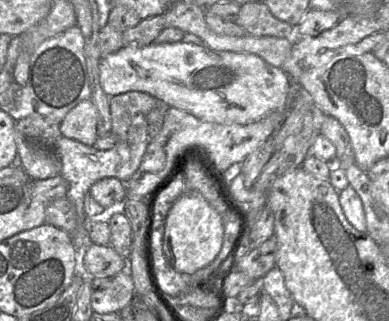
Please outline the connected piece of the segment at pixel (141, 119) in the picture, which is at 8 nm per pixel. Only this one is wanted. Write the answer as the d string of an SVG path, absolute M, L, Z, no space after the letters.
M129 91L110 97L111 132L117 137L116 145L109 150L98 150L77 140L64 136L59 137L54 144L54 152L61 162L61 175L67 181L66 197L75 207L79 225L71 238L77 251L86 251L92 244L86 230L87 216L84 210L84 199L90 187L103 178L115 177L127 182L139 168L147 146L150 142L148 134L149 123L147 114L164 103L146 92Z

